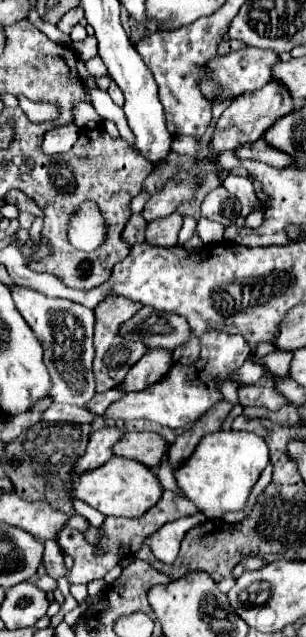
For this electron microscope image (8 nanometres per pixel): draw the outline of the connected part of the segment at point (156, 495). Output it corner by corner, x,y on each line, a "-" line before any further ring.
110,458
98,470
86,472
78,478
74,486
74,496
104,516
124,516
124,518
140,518
148,508
152,508
162,498
164,488
156,478
154,470
128,458

